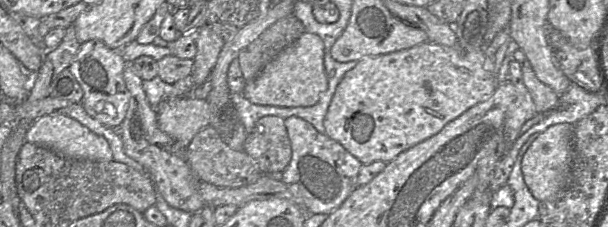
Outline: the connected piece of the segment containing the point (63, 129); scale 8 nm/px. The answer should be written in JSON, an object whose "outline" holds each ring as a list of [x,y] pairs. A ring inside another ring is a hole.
{"outline":[[[47,115],[37,119],[27,131],[25,140],[69,158],[113,160],[109,143],[104,137],[66,115]]]}

